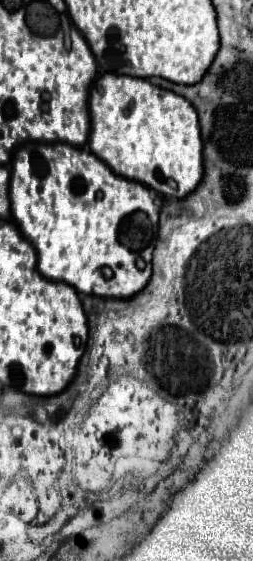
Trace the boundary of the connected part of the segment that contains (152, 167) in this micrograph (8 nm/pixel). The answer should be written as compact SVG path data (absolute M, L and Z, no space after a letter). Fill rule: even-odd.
M102 74L96 78L90 92L90 114L92 114L92 132L88 146L100 160L110 164L112 172L116 172L118 176L146 184L148 188L168 198L186 198L202 182L200 124L194 106L186 98L156 88L142 78ZM168 180L172 180L176 186L168 186Z

